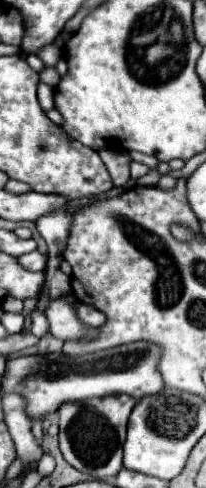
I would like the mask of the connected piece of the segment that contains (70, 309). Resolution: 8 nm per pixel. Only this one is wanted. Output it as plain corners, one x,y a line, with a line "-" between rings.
75,294
49,300
49,304
45,308
45,316
49,318
50,333
63,342
67,342
67,340
95,340
99,330
85,326
77,318
75,304
77,304

